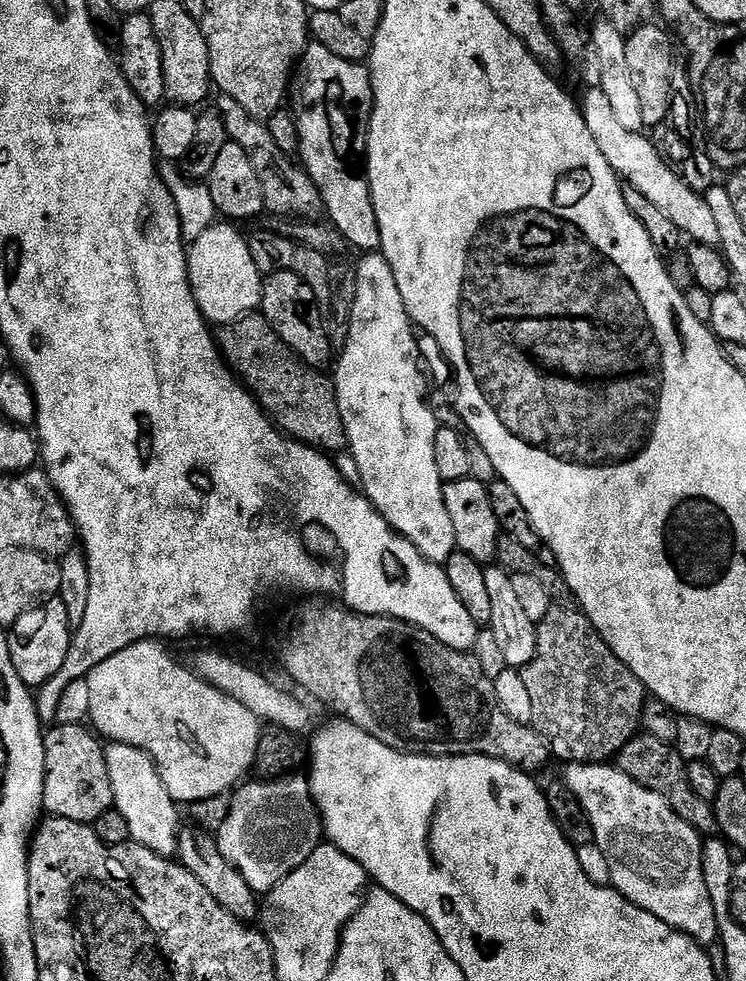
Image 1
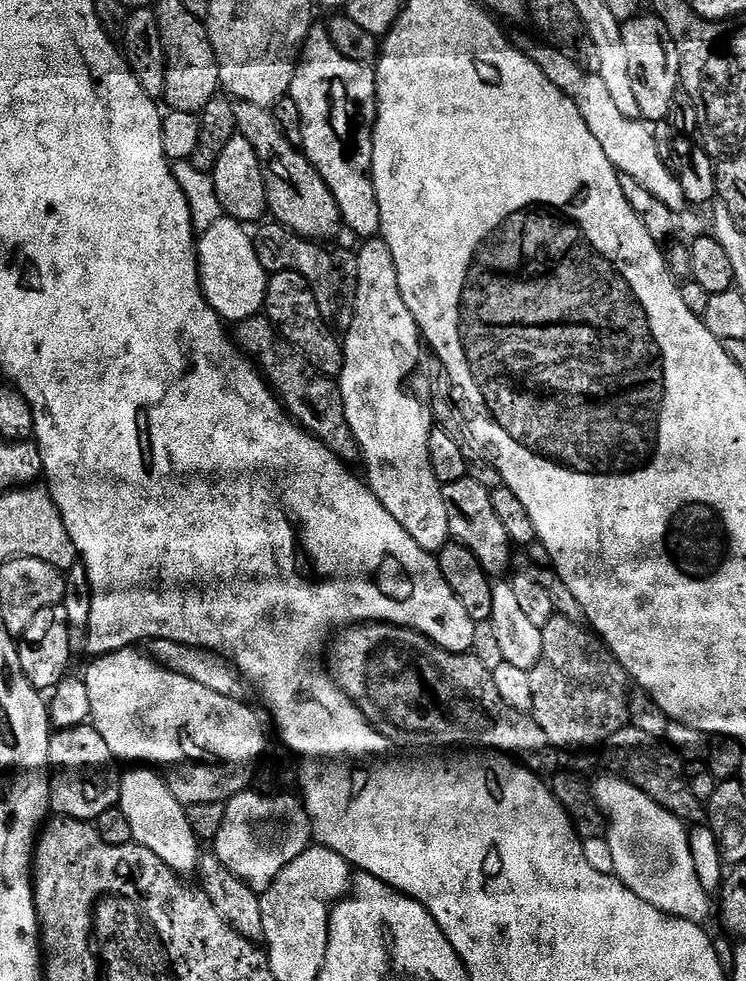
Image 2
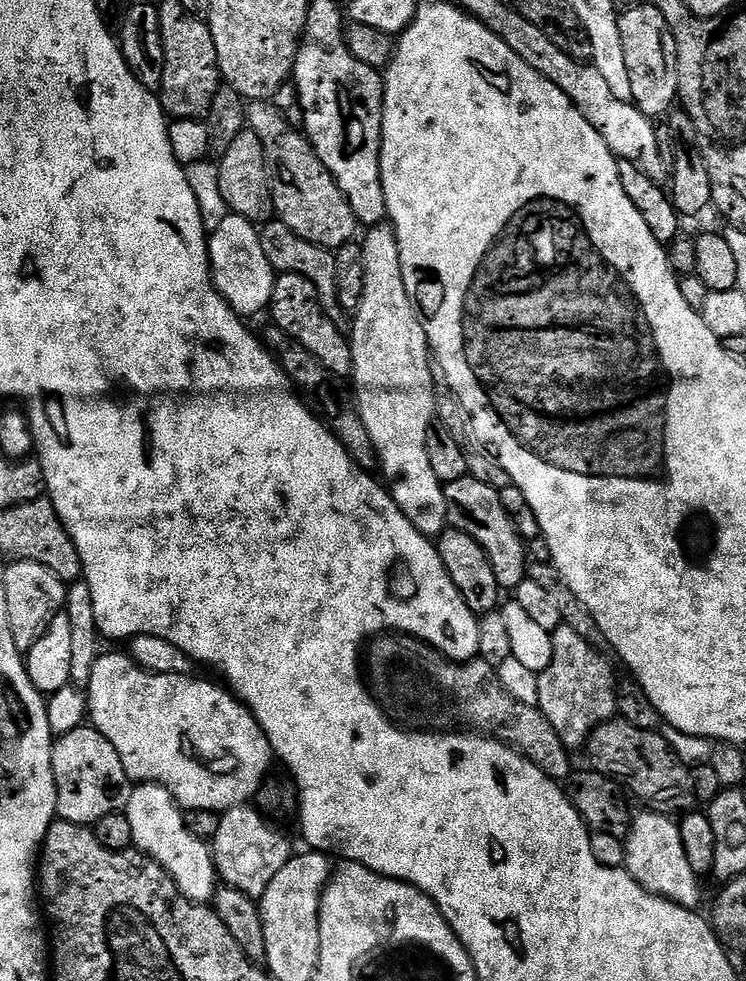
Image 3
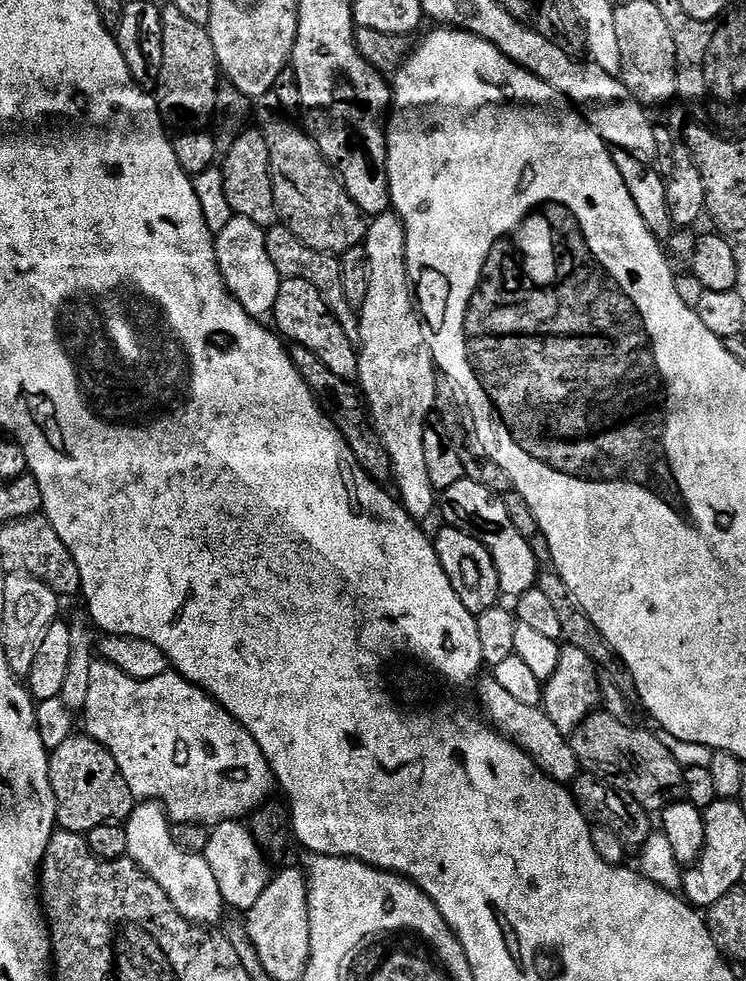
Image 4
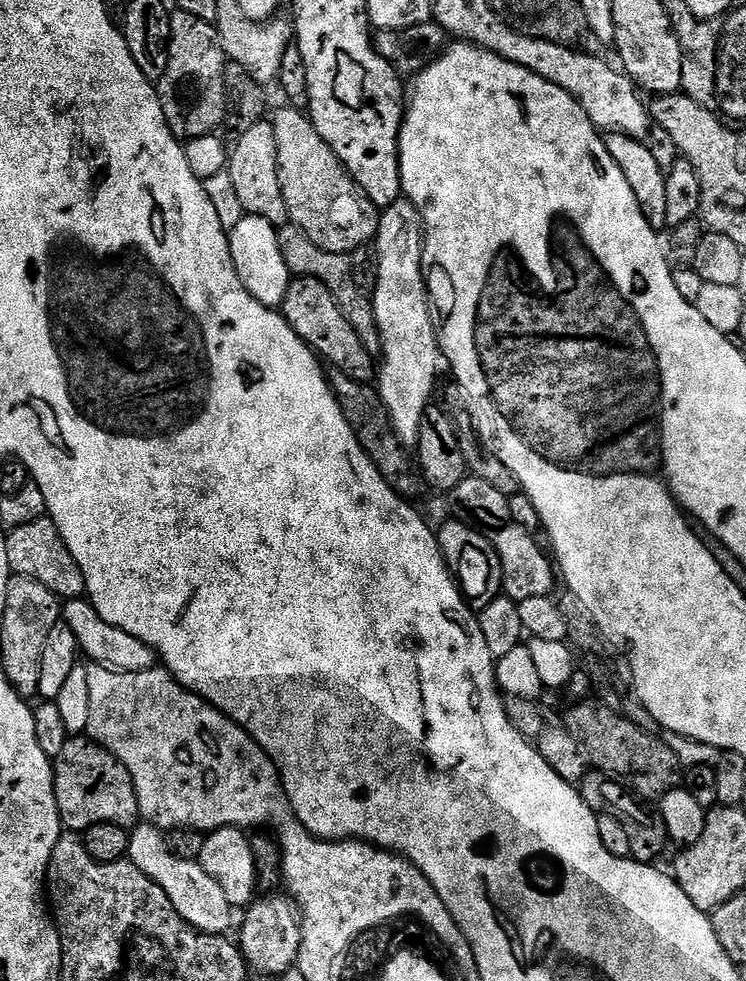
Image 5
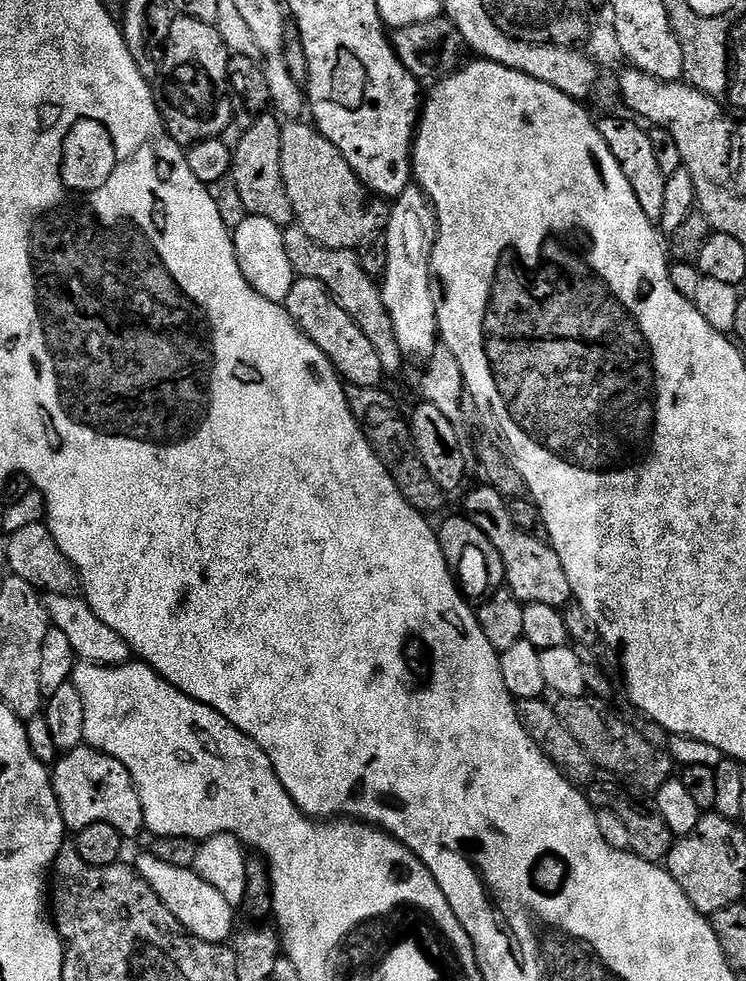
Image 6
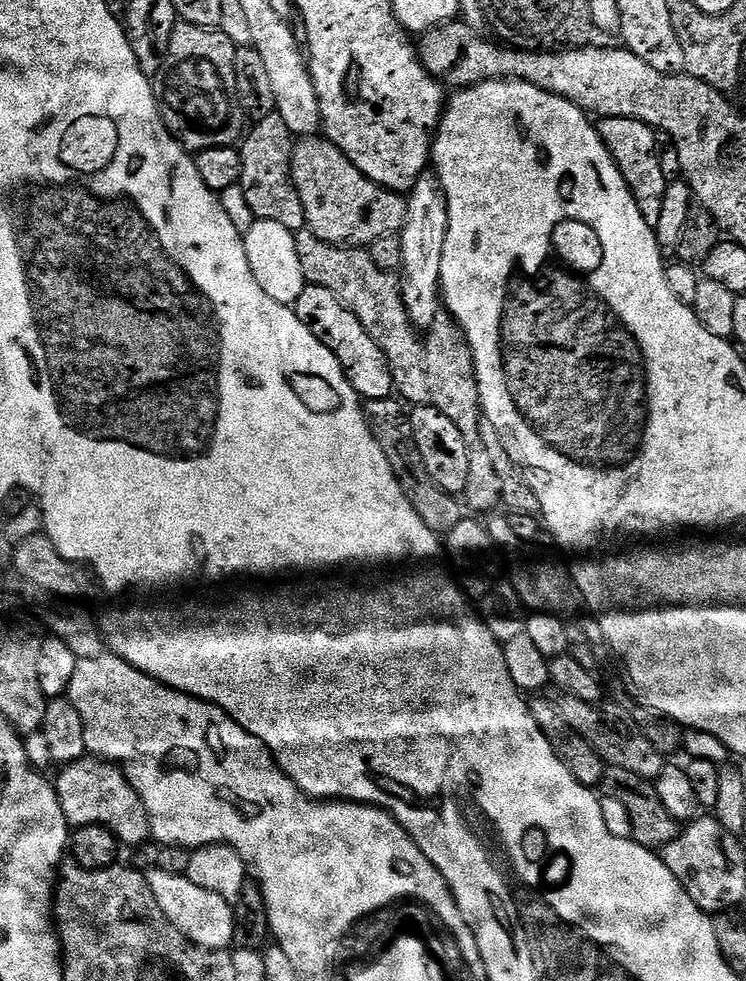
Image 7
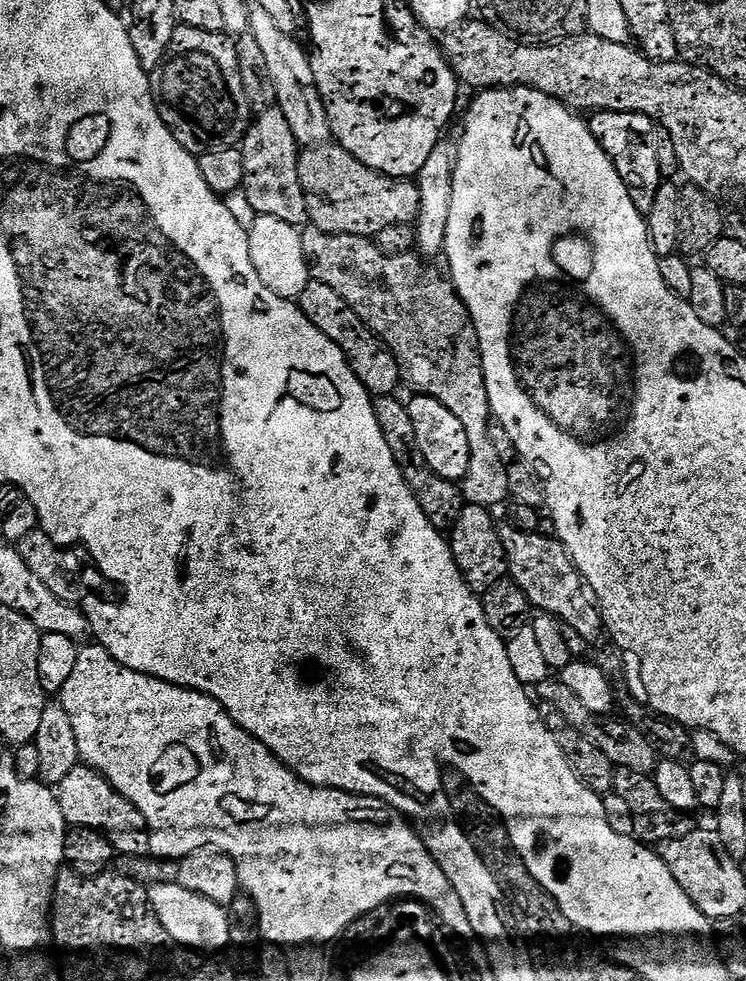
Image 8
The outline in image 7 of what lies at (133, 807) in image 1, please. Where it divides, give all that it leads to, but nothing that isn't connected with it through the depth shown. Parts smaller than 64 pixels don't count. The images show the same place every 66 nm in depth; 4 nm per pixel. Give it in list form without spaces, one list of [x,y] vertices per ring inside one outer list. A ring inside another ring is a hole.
[[[156,868],[147,873],[150,890],[154,890],[154,902],[162,906],[162,914],[190,942],[203,948],[229,947],[236,938],[236,913],[233,905],[226,903],[218,894],[210,894],[210,890],[202,890],[202,886],[194,886],[187,875],[176,872],[163,872]]]

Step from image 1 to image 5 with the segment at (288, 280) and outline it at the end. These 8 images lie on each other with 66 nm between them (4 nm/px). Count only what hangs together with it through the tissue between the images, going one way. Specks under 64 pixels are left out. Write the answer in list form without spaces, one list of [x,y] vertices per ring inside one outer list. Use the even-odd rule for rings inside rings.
[[[297,276],[289,283],[282,305],[282,315],[286,323],[294,330],[294,334],[298,334],[298,338],[302,338],[302,342],[306,342],[321,361],[329,365],[332,363],[331,367],[335,371],[355,380],[368,382],[373,379],[373,353],[368,351],[362,338],[358,338],[358,330],[350,326],[346,314],[342,314],[334,294],[330,294],[330,290],[322,282],[318,282],[318,278]]]

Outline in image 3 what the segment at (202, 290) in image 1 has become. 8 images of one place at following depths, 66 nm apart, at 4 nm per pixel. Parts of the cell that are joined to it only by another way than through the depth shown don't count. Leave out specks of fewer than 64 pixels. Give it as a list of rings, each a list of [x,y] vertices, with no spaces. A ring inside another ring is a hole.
[[[230,214],[211,232],[208,238],[208,260],[212,263],[212,284],[220,291],[220,296],[241,317],[249,318],[255,312],[260,312],[272,303],[272,291],[276,285],[277,273],[273,272],[270,262],[266,262],[266,253],[262,250],[262,242],[257,225],[253,221]]]

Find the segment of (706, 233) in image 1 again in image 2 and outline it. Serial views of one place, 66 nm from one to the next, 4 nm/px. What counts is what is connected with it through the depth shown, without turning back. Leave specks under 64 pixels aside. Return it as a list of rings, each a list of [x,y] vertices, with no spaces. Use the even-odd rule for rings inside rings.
[[[528,40],[522,44],[523,51],[528,53],[528,57],[542,70],[542,74],[546,74],[546,78],[550,78],[550,82],[554,82],[554,86],[558,86],[558,90],[562,90],[562,94],[566,94],[566,98],[570,98],[574,102],[574,106],[578,106],[578,114],[582,114],[582,118],[586,118],[586,126],[590,126],[590,134],[594,134],[594,138],[598,138],[598,146],[602,146],[606,158],[610,158],[617,173],[630,174],[630,178],[635,178],[639,184],[646,186],[646,190],[650,190],[650,194],[654,194],[654,198],[658,198],[658,202],[670,206],[670,210],[674,213],[683,213],[683,208],[689,207],[688,199],[686,194],[682,194],[682,186],[678,186],[678,178],[672,175],[672,169],[668,167],[662,150],[660,154],[660,148],[656,145],[651,130],[648,129],[651,127],[643,119],[631,120],[626,118],[626,114],[621,114],[618,106],[612,100],[606,82],[602,82],[599,72],[587,72],[581,64],[575,64],[566,54],[562,54],[547,43],[539,43],[535,44],[534,41]]]

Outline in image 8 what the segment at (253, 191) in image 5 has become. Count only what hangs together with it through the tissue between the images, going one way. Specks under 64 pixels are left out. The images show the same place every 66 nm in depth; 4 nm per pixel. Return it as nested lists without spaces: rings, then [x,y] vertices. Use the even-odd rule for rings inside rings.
[[[278,107],[268,108],[253,119],[242,145],[246,162],[243,192],[254,206],[257,216],[278,218],[297,226],[309,223],[306,194],[302,194],[302,178],[298,178],[298,162],[302,146],[286,122],[286,114]]]

